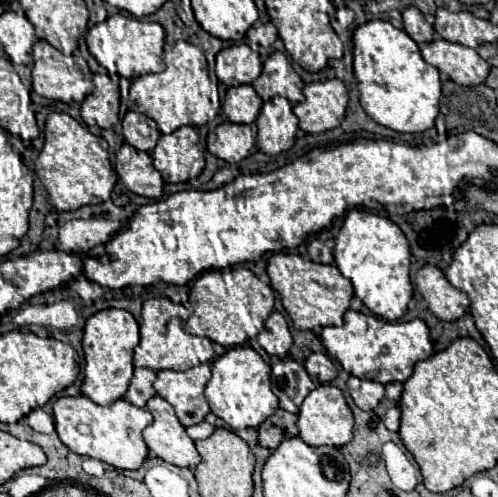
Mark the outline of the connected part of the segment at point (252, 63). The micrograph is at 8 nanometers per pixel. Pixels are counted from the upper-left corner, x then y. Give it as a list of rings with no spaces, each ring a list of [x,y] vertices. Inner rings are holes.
[[[232,45],[216,55],[216,77],[230,87],[252,83],[260,73],[260,55],[248,45]]]

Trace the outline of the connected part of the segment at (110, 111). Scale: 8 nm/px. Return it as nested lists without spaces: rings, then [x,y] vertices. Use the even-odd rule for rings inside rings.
[[[94,75],[94,93],[90,93],[80,105],[80,115],[86,125],[98,125],[100,129],[110,129],[120,122],[120,91],[118,84],[108,75]]]

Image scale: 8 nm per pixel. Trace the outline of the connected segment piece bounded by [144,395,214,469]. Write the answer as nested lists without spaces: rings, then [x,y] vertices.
[[[154,395],[154,397],[146,403],[146,409],[148,409],[148,411],[152,413],[152,417],[154,417],[154,421],[144,429],[144,441],[146,441],[148,449],[150,449],[156,457],[164,459],[164,461],[170,463],[170,465],[194,469],[194,467],[200,463],[200,455],[198,455],[198,451],[196,451],[196,447],[194,447],[194,441],[210,437],[212,431],[214,431],[214,425],[210,425],[208,421],[202,421],[202,423],[198,423],[198,425],[194,425],[194,427],[184,429],[184,427],[180,425],[180,421],[178,421],[176,413],[174,413],[174,407],[172,407],[168,401],[164,401],[160,395]]]

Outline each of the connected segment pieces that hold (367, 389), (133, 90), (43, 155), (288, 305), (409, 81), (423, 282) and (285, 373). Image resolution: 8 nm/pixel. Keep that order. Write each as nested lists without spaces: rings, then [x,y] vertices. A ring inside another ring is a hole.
[[[350,377],[348,381],[348,389],[350,395],[354,399],[354,403],[364,409],[364,411],[372,411],[378,407],[378,403],[384,397],[384,385],[378,381],[368,381],[368,379],[358,379],[358,377]]]
[[[178,41],[164,51],[166,69],[158,75],[142,75],[129,89],[128,109],[156,121],[160,133],[174,133],[182,125],[200,127],[216,117],[220,110],[218,88],[210,83],[204,51],[188,41]]]
[[[66,113],[48,115],[44,137],[46,143],[38,157],[36,176],[46,187],[50,203],[58,211],[76,211],[84,205],[98,205],[110,199],[116,177],[108,159],[108,143],[104,137],[92,135]]]
[[[274,253],[268,259],[266,271],[272,289],[278,291],[282,305],[296,329],[304,331],[326,325],[342,325],[342,317],[350,309],[354,289],[350,279],[346,279],[336,265],[322,265],[310,259],[304,261],[300,255],[292,253]]]
[[[368,21],[354,31],[354,75],[364,111],[398,133],[422,133],[434,127],[440,101],[438,69],[428,65],[412,37],[388,21]]]
[[[424,265],[416,273],[416,289],[424,297],[428,309],[440,319],[440,321],[456,321],[460,319],[470,301],[468,295],[460,289],[452,287],[444,273],[434,265]]]
[[[278,359],[272,363],[272,391],[284,411],[298,413],[304,397],[314,387],[316,385],[302,363],[294,359]]]

